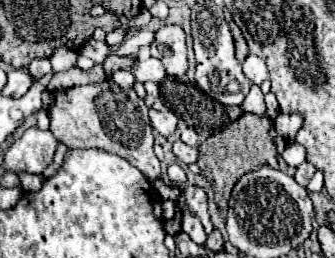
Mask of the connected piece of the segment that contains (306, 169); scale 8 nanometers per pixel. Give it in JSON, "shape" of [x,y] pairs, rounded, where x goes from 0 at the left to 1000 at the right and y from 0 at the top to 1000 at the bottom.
{"shape":[[[907,628],[907,636],[896,636],[896,643],[884,651],[878,690],[884,690],[884,705],[890,705],[896,721],[919,721],[925,690],[937,682],[937,667],[943,667],[943,651],[937,651],[925,628]]]}

